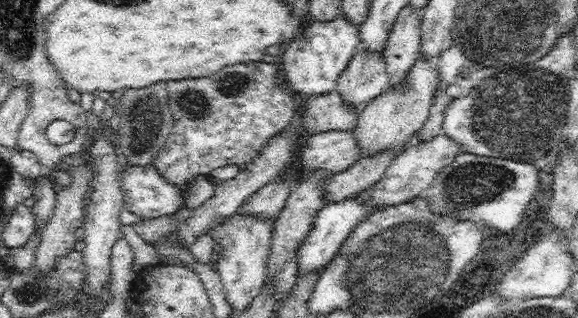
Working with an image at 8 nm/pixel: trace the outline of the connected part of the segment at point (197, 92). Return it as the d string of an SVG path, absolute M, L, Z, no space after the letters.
M244 62L234 64L212 78L192 78L192 80L174 80L165 83L169 95L169 105L173 114L173 123L165 145L152 160L156 171L164 179L178 187L188 186L190 180L199 174L210 175L220 166L236 164L245 166L260 154L266 142L286 130L294 116L294 99L290 88L284 84L278 68L268 62Z

